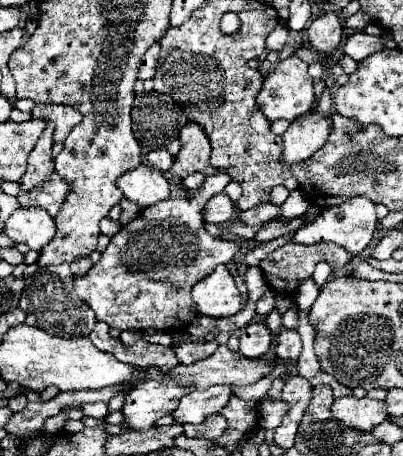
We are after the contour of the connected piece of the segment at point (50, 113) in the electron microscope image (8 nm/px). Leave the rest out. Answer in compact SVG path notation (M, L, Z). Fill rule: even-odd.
M35 104L31 110L33 118L43 118L51 120L55 124L55 142L65 142L73 126L81 122L81 114L73 106L63 106L63 104Z

